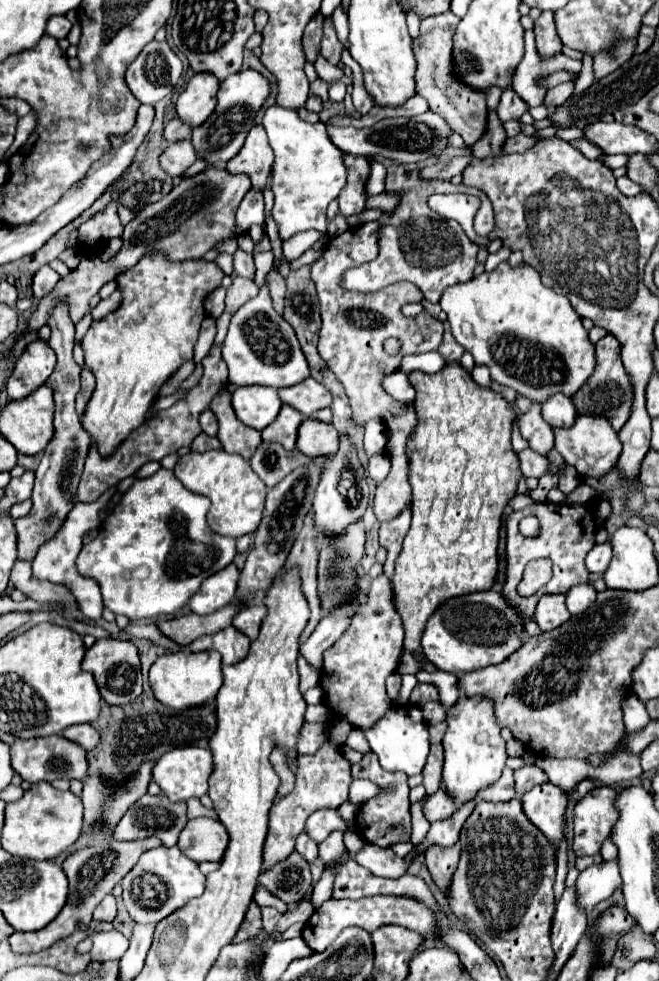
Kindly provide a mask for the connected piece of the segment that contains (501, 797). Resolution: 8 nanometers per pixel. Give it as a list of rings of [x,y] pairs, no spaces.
[[[505,768],[503,770],[503,776],[497,784],[493,784],[493,788],[481,792],[481,800],[487,800],[487,802],[511,802],[515,798],[515,786],[513,786],[513,770],[511,768]]]

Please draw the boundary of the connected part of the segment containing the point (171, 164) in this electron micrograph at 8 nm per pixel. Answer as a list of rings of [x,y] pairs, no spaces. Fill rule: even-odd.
[[[179,140],[179,142],[169,144],[159,158],[161,168],[173,178],[179,178],[195,160],[197,160],[197,156],[195,156],[189,140]]]

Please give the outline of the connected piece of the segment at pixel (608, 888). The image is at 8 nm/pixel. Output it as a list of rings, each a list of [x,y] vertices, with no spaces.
[[[617,860],[593,864],[585,872],[579,874],[575,890],[577,890],[577,904],[589,916],[601,900],[607,900],[617,888],[621,888],[621,876],[617,868]]]

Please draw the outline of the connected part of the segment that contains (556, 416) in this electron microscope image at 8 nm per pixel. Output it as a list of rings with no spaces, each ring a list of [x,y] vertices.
[[[555,394],[555,396],[549,396],[543,404],[541,404],[541,414],[543,414],[543,420],[551,426],[563,426],[563,428],[569,428],[569,424],[573,424],[575,416],[577,416],[577,410],[571,402],[571,398],[567,396],[561,396],[561,394]]]

